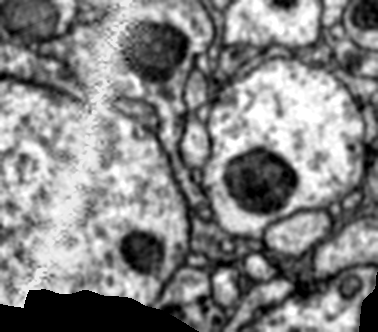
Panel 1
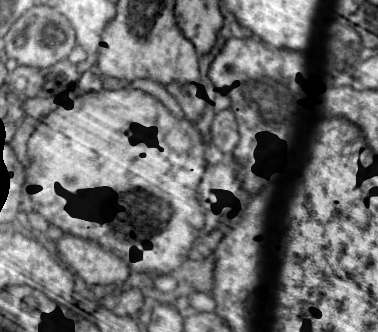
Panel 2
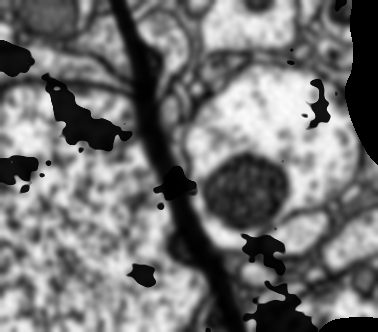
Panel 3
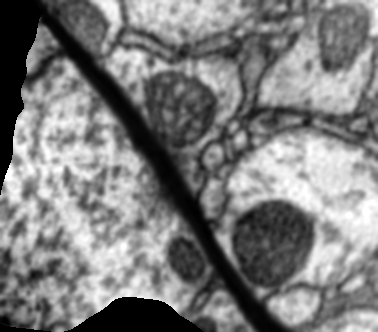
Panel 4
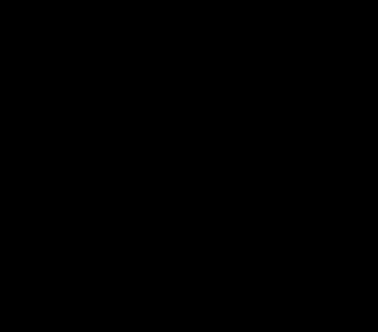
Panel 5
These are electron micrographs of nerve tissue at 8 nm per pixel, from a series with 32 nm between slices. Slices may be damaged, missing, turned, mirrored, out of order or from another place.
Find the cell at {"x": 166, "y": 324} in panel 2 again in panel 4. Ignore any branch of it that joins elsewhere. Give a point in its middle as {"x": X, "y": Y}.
{"x": 174, "y": 109}

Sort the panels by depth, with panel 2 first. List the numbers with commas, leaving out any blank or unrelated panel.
2, 1, 3, 4

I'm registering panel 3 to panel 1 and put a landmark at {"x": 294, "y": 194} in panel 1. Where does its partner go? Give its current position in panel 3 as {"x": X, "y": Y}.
{"x": 284, "y": 200}

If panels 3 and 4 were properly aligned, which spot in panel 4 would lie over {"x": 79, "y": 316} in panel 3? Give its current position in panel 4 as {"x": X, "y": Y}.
{"x": 49, "y": 307}

